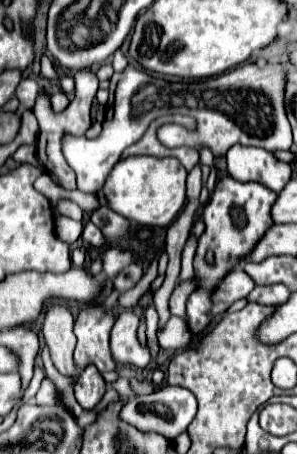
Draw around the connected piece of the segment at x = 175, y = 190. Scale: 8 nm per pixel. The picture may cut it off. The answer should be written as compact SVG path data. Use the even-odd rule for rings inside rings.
M129 156L115 164L103 190L99 192L101 206L109 206L117 214L129 218L137 226L167 228L181 214L187 202L185 190L187 170L177 158L155 158L155 156Z

